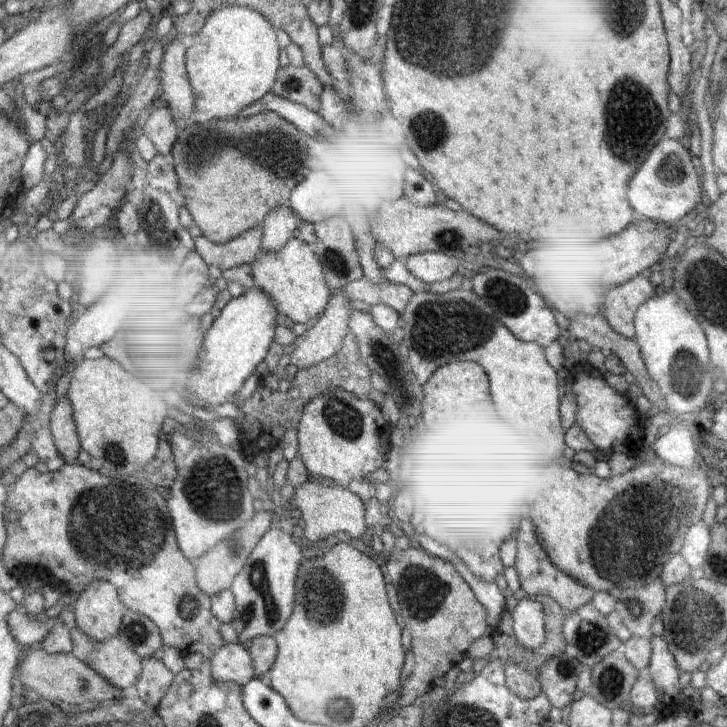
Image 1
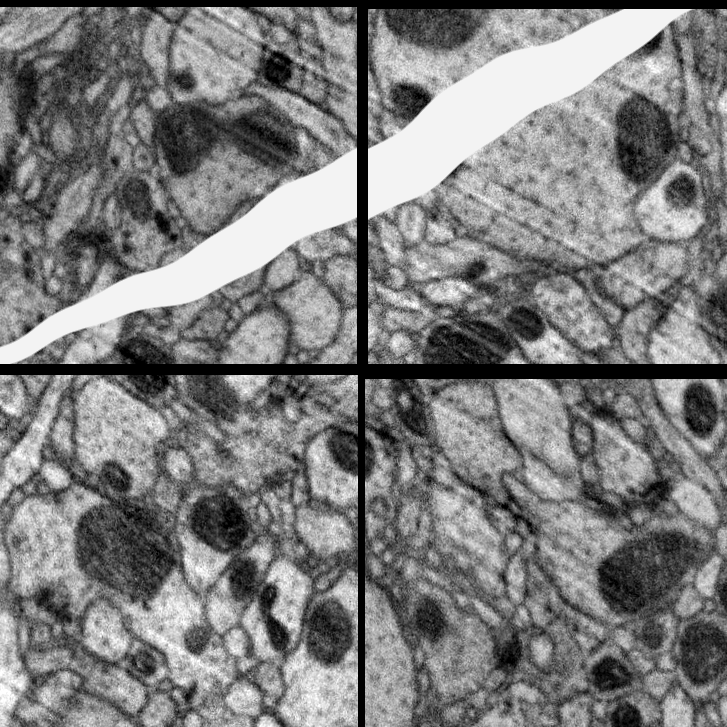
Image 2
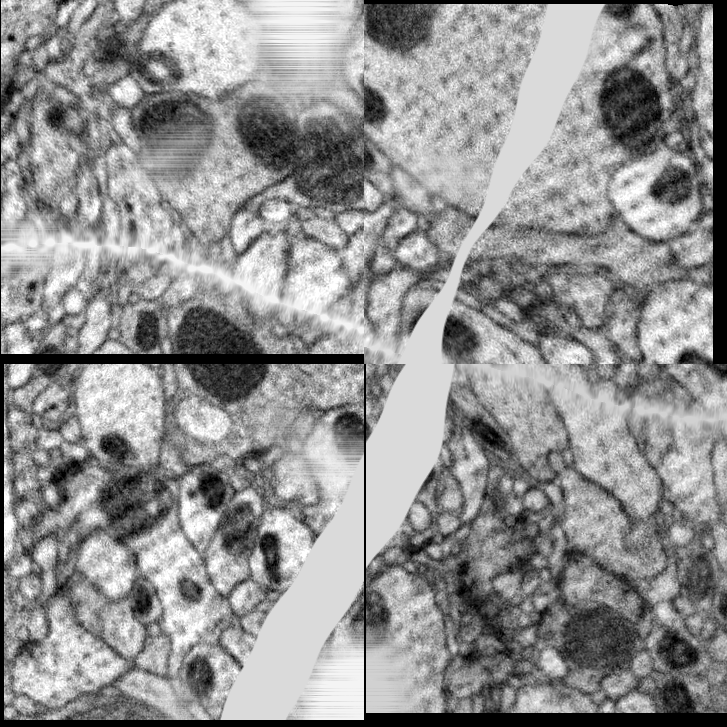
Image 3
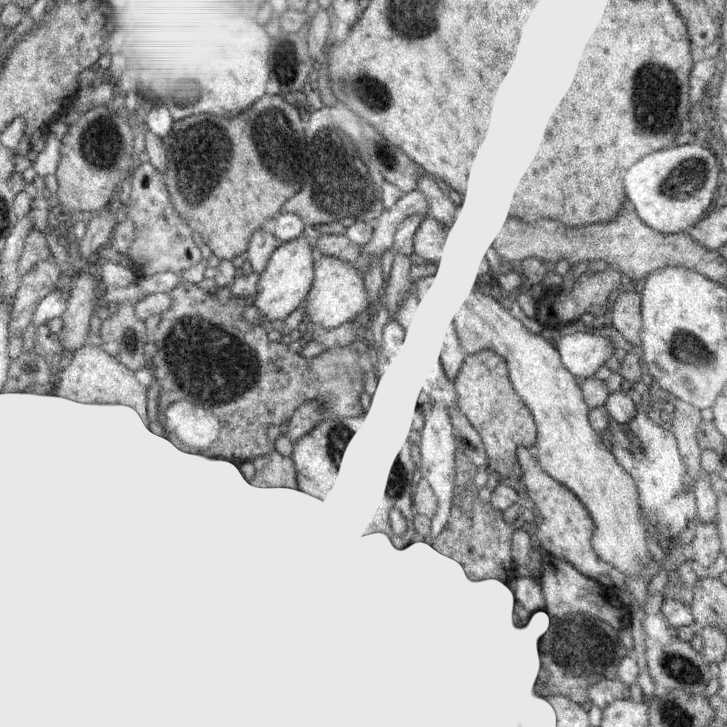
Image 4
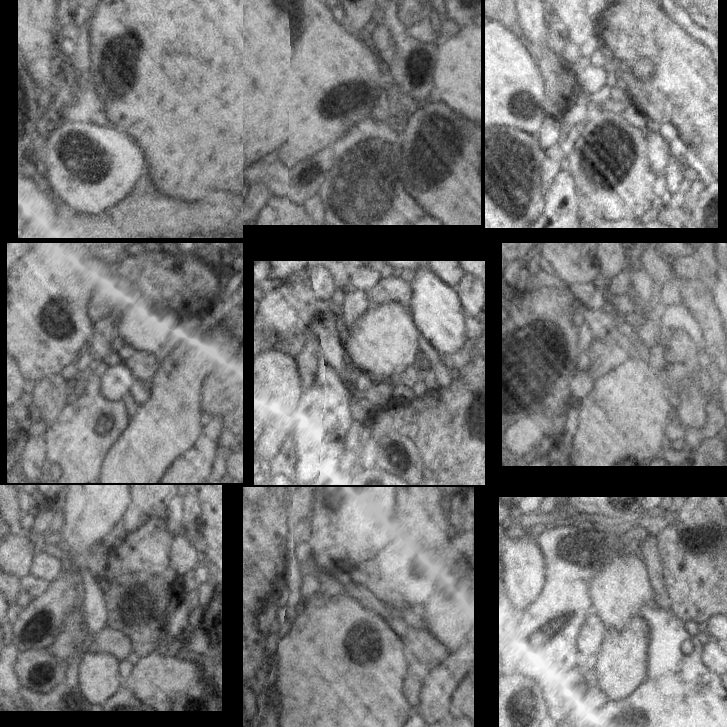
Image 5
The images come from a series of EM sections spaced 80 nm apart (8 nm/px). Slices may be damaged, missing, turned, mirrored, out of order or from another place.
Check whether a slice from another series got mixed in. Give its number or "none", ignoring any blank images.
none

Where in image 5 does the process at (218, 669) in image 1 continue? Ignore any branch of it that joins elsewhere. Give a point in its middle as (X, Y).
(433, 705)

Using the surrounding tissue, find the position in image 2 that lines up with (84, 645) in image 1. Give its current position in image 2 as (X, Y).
(89, 678)

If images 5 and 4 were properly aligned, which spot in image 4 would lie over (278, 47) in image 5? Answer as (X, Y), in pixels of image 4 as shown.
(424, 65)

